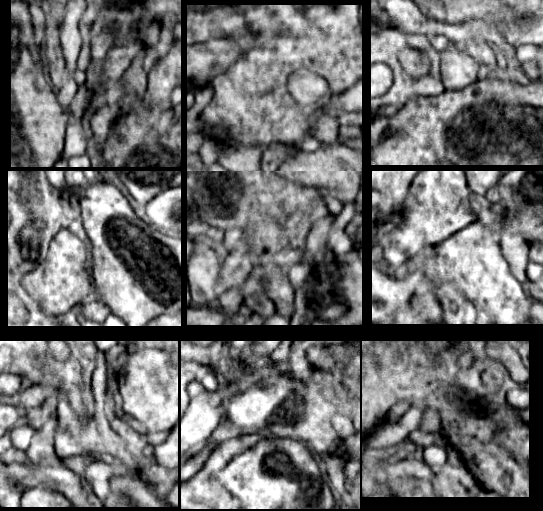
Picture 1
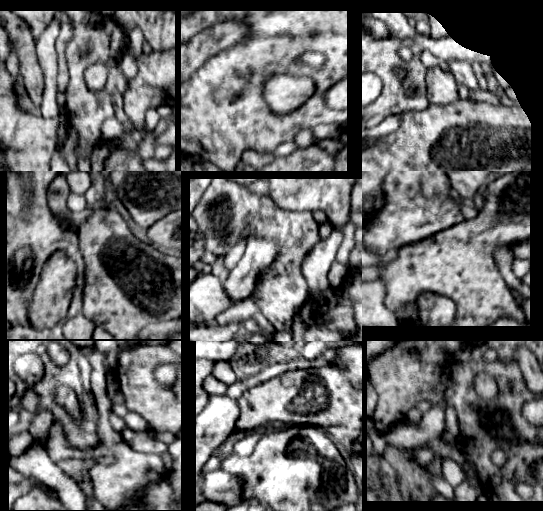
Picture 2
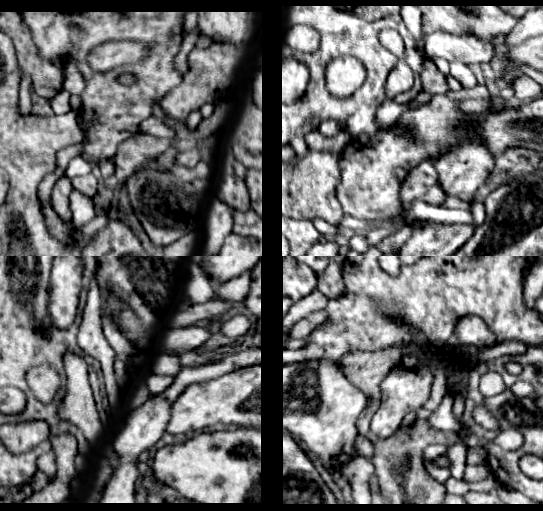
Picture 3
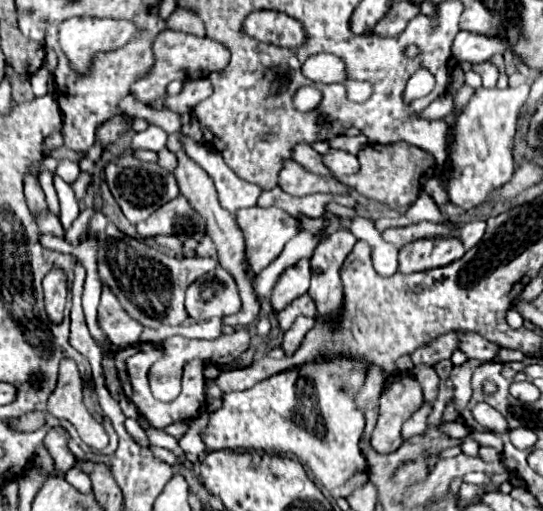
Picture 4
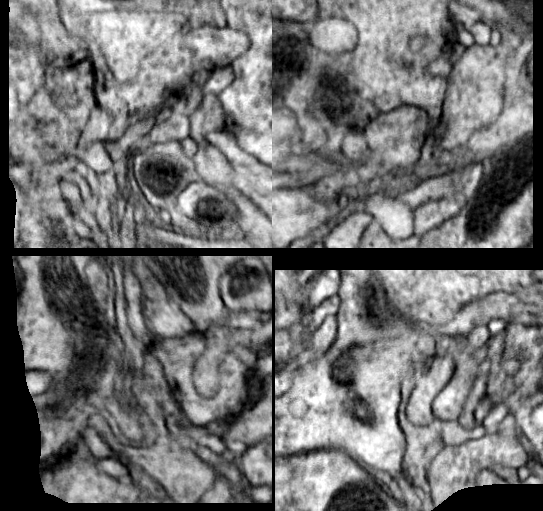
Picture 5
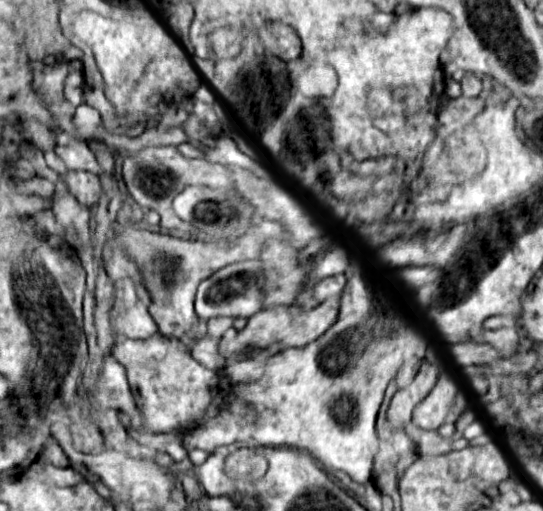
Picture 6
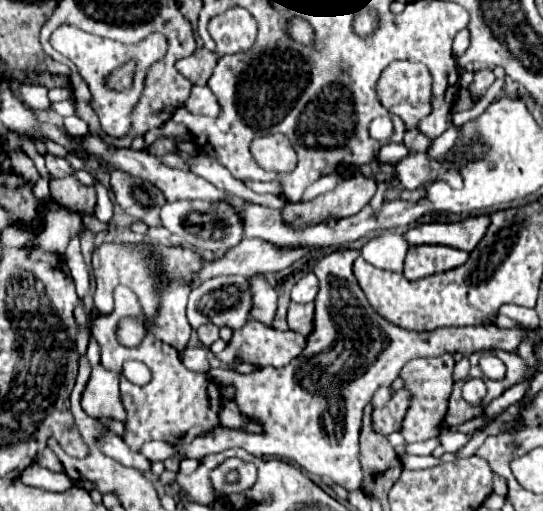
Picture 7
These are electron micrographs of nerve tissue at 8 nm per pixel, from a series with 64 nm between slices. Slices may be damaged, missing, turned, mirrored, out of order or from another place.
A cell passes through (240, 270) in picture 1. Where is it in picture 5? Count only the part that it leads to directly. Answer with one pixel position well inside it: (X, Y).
(284, 216)

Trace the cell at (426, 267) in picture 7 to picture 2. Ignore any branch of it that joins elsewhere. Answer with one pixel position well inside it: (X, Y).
(419, 208)

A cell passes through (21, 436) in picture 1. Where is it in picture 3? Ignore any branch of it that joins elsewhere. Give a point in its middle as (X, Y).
(46, 463)

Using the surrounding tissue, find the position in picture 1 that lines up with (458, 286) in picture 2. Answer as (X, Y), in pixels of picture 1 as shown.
(479, 291)

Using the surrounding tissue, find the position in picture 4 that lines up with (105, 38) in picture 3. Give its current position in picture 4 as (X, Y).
(80, 14)

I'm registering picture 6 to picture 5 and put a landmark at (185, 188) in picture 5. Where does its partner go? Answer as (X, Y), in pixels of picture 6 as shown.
(182, 191)

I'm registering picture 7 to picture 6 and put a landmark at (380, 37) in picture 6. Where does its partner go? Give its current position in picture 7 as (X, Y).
(395, 25)

